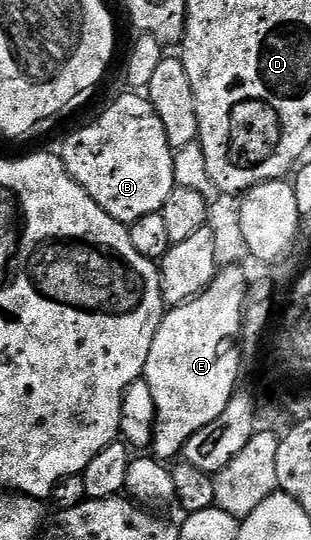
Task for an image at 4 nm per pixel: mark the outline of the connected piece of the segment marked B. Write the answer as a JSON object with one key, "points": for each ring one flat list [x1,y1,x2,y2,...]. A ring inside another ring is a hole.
{"points":[[132,90,125,91,125,93,125,96,118,97,93,124,88,124,85,128,70,133,64,140,64,149,59,149,58,155,64,161,68,173,78,182,78,186,82,186,82,190,86,190,86,194,90,194,90,198,94,198,94,202,98,202,98,206,102,206,102,210,106,210,106,214,110,214,110,218,114,218,118,223,127,226,138,222,138,218,146,218,146,214,161,212,166,206,166,198,170,198,170,194,176,189,177,185,175,182,174,150,166,138,166,130,162,127,162,118,158,118,158,114,149,102,147,95,137,94]]}

